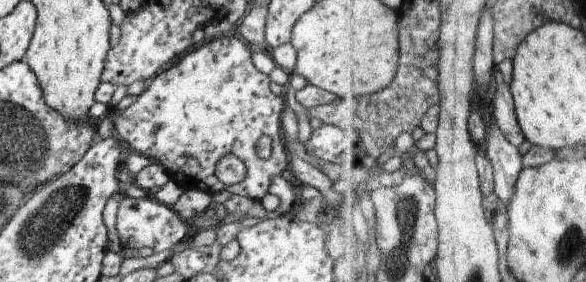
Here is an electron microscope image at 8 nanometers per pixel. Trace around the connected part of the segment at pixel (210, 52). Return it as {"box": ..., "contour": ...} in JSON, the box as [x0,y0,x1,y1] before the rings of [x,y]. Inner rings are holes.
{"box":[113,34,290,201],"contour":[[[229,34],[222,35],[216,37],[215,40],[208,42],[208,44],[204,44],[200,46],[197,50],[192,50],[192,52],[188,52],[178,64],[174,64],[172,68],[169,70],[164,70],[162,74],[158,74],[152,80],[150,86],[148,86],[147,90],[144,90],[140,95],[137,96],[136,102],[132,104],[130,107],[125,110],[116,110],[113,114],[113,123],[114,123],[114,133],[117,138],[126,142],[128,146],[130,146],[130,150],[134,152],[138,152],[138,154],[142,154],[142,156],[148,156],[153,162],[160,164],[164,170],[166,170],[167,174],[173,181],[176,181],[178,185],[183,188],[195,189],[199,188],[202,190],[207,190],[207,186],[210,186],[210,191],[208,194],[210,196],[214,195],[214,190],[226,190],[226,193],[230,195],[238,195],[242,197],[250,198],[254,201],[262,201],[262,199],[268,193],[268,189],[270,188],[270,184],[272,184],[272,180],[276,178],[276,176],[281,176],[285,170],[288,168],[288,164],[290,162],[289,153],[286,152],[286,144],[285,139],[281,138],[280,128],[281,128],[281,119],[283,118],[283,111],[286,108],[286,100],[284,96],[276,97],[270,91],[270,83],[271,80],[268,75],[262,74],[259,72],[252,63],[252,48],[246,44],[237,34]],[[264,135],[269,136],[272,139],[272,155],[268,160],[260,159],[256,155],[256,144],[257,141]],[[225,155],[233,155],[237,158],[240,158],[242,162],[245,163],[245,168],[247,169],[246,178],[242,180],[242,184],[238,184],[238,186],[222,186],[218,180],[206,180],[206,178],[210,178],[212,176],[212,172],[215,172],[216,164],[220,158],[223,158]]]}

